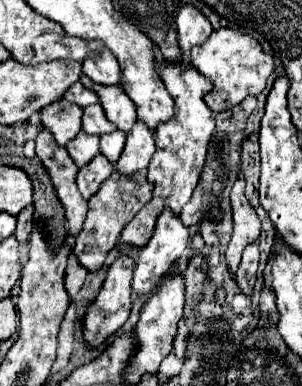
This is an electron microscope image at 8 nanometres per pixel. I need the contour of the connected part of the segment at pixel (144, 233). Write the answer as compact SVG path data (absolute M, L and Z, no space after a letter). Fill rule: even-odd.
M155 60L155 66L157 66L159 76L163 76L163 82L171 98L175 100L175 114L171 120L159 124L155 130L157 150L147 168L147 178L155 186L151 202L149 202L149 206L153 208L141 208L141 212L121 232L121 240L133 246L145 246L149 242L149 238L153 236L155 220L165 206L169 206L175 214L179 214L181 208L191 200L191 194L199 182L199 176L207 158L207 148L215 130L213 112L203 102L203 96L211 92L213 88L211 80L199 74L195 66L191 66L191 62L187 60L177 60L177 62Z

